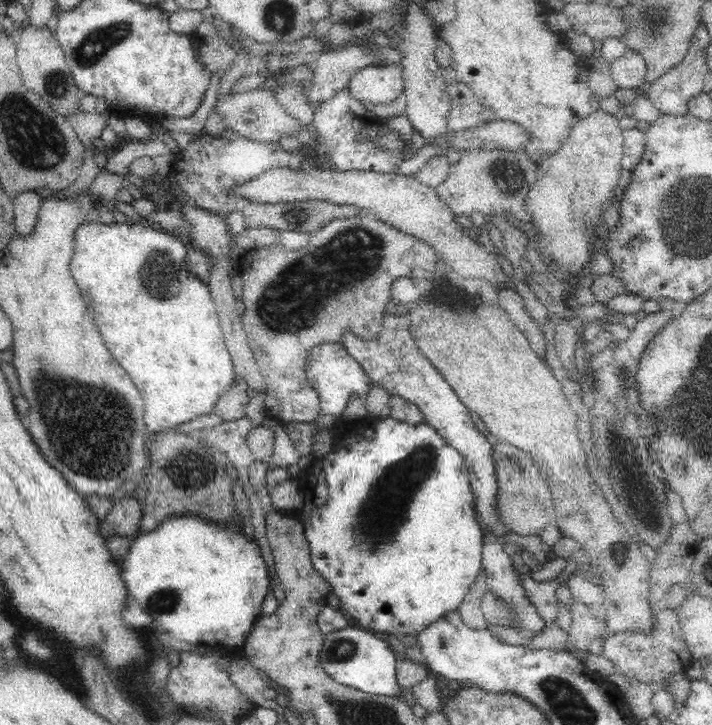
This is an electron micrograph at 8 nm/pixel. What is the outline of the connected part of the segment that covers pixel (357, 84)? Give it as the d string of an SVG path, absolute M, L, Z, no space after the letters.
M397 64L384 66L368 66L358 74L350 77L348 94L360 102L372 104L388 104L392 102L404 88L402 68Z

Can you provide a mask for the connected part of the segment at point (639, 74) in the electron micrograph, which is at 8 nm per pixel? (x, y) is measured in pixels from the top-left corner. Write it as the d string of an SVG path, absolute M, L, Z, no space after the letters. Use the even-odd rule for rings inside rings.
M627 49L625 55L610 64L611 75L620 88L634 89L646 81L648 67L638 52Z

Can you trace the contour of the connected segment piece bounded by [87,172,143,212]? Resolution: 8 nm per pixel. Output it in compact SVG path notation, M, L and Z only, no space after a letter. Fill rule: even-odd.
M111 172L100 173L87 192L102 196L105 205L114 212L116 210L116 206L114 206L116 196L122 189L126 189L131 195L134 195L137 202L142 200L142 188L126 179L124 174L112 174ZM136 190L138 190L138 196L136 196Z

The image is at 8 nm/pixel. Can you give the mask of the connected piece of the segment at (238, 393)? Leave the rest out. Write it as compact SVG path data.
M238 377L236 381L236 384L232 384L229 390L213 406L212 414L220 417L222 421L231 422L247 417L246 411L249 398L246 390L248 387L244 385L241 378Z

